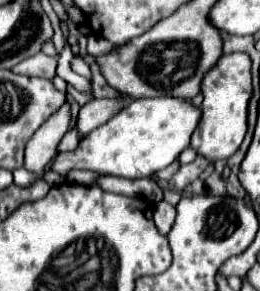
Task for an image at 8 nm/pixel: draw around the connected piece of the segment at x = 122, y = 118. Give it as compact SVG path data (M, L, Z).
M138 98L126 104L106 124L80 138L74 152L58 154L52 170L66 176L72 168L94 170L110 176L148 178L158 170L170 166L182 150L188 148L192 130L198 128L202 112L190 100L180 98Z

